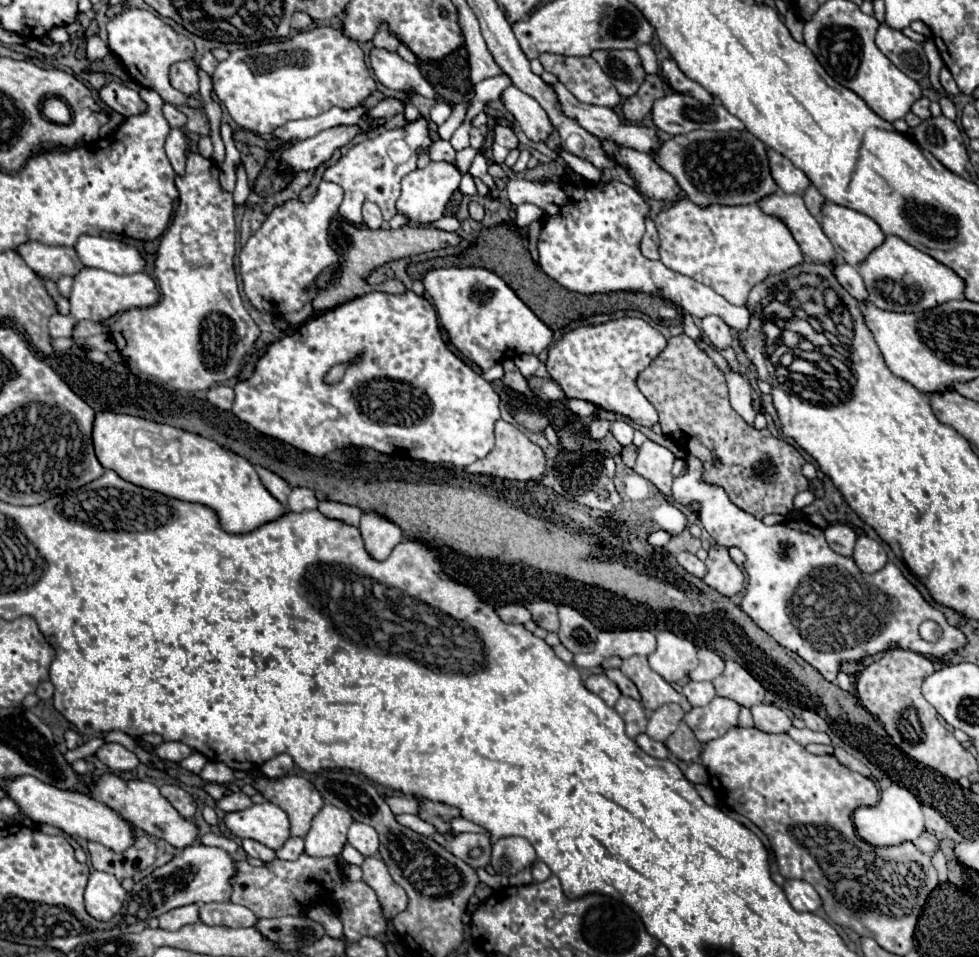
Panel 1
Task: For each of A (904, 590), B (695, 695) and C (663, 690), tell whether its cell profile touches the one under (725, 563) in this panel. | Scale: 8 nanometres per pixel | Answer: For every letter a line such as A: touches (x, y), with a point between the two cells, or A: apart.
A: touches (745, 580)
B: apart
C: apart

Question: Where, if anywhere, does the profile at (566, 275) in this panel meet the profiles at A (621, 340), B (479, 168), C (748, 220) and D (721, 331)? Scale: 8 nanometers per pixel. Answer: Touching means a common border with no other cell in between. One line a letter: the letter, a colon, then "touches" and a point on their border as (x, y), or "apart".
A: apart
B: touches (489, 173)
C: touches (702, 283)
D: touches (721, 319)

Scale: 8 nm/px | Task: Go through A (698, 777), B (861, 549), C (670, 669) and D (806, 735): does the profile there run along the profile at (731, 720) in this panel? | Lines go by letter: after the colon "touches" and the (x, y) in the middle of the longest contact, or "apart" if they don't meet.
A: apart
B: apart
C: apart
D: apart

